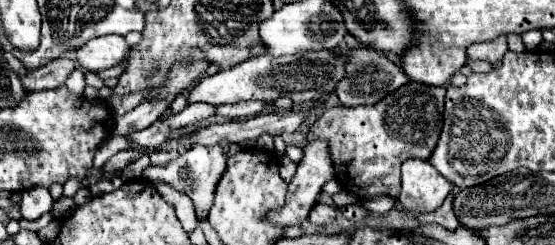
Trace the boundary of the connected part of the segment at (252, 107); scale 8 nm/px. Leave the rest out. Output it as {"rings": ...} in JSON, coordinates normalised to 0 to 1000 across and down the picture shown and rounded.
{"rings":[[[432,412],[422,429],[400,429],[389,437],[389,478],[407,478],[407,486],[447,486],[458,478],[472,453],[476,420],[468,412]]]}

